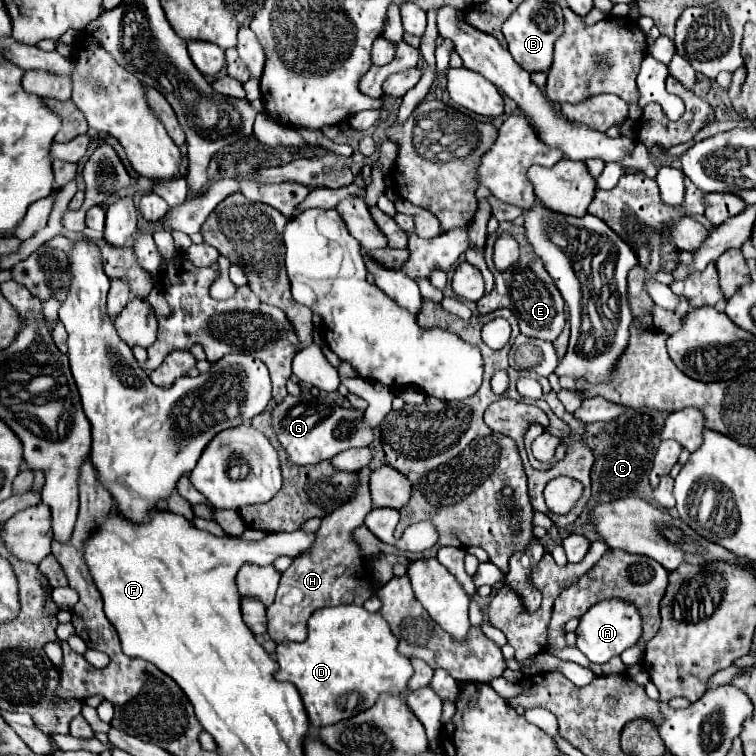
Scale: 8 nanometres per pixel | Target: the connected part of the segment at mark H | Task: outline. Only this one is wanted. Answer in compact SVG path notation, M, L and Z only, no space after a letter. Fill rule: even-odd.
M370 466L356 472L358 484L350 500L322 520L322 526L316 532L314 548L308 554L294 558L292 566L286 572L282 572L276 600L266 612L268 634L274 642L306 640L306 622L312 616L312 612L316 612L318 608L340 606L340 604L364 604L372 596L370 580L360 576L363 571L363 557L360 556L360 549L352 537L354 529L363 524L364 518L372 510L368 476L370 476Z

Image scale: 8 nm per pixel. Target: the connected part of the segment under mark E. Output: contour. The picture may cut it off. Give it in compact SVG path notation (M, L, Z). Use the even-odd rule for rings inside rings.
M500 222L498 230L494 234L488 236L486 240L486 252L484 252L486 264L494 274L494 290L488 296L482 296L478 300L478 312L486 314L486 312L494 312L498 308L508 308L514 312L514 316L520 322L520 332L530 336L530 338L542 338L548 342L554 342L560 332L564 330L566 324L566 316L564 316L564 300L558 292L558 288L554 286L554 280L550 278L550 274L546 272L542 260L536 256L534 248L530 248L526 236L524 236L524 228L522 226L514 226L512 222ZM502 232L510 232L518 242L524 242L524 258L518 260L518 264L514 264L510 270L506 272L498 272L492 264L492 246L496 242L496 238Z

